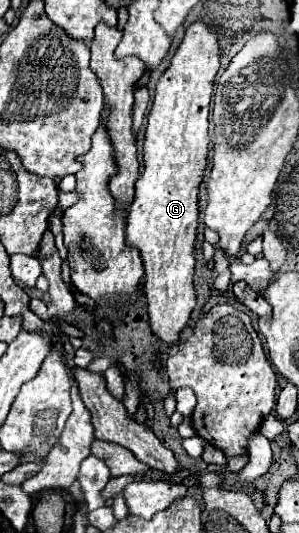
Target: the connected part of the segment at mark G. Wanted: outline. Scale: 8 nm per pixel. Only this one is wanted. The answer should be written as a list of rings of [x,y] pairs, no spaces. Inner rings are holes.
[[[193,21],[185,37],[175,51],[171,65],[159,77],[155,89],[155,101],[147,117],[147,131],[143,143],[143,173],[135,183],[135,199],[129,205],[127,217],[127,245],[141,251],[145,261],[145,295],[149,301],[149,321],[153,333],[165,341],[175,343],[181,329],[187,325],[195,307],[195,239],[199,227],[199,185],[205,177],[209,155],[209,103],[213,93],[213,81],[219,71],[219,41],[215,33],[203,21]]]

